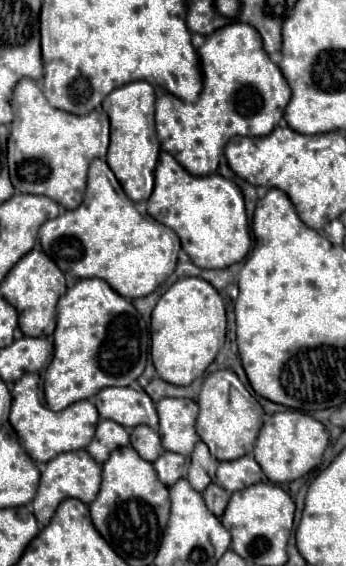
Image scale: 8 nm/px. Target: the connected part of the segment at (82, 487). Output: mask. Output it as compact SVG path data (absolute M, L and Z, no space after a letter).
M77 450L77 452L63 452L57 458L49 460L43 466L41 472L41 484L37 488L37 494L33 498L33 514L37 518L37 522L41 524L49 524L55 508L59 506L61 500L65 498L77 498L85 504L91 504L93 498L97 498L99 494L99 486L101 486L101 464L95 462L87 450Z

